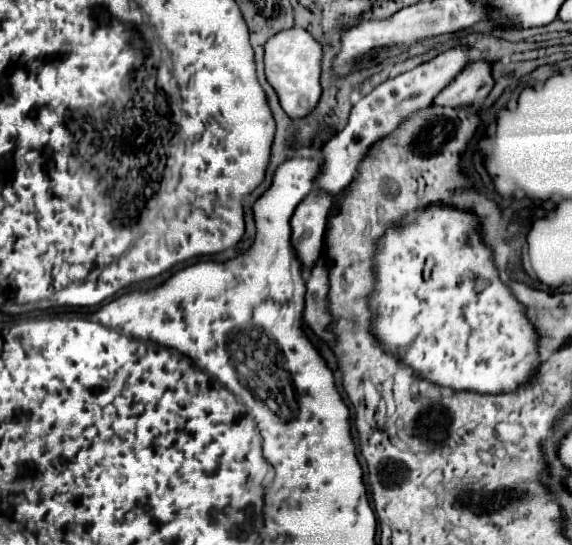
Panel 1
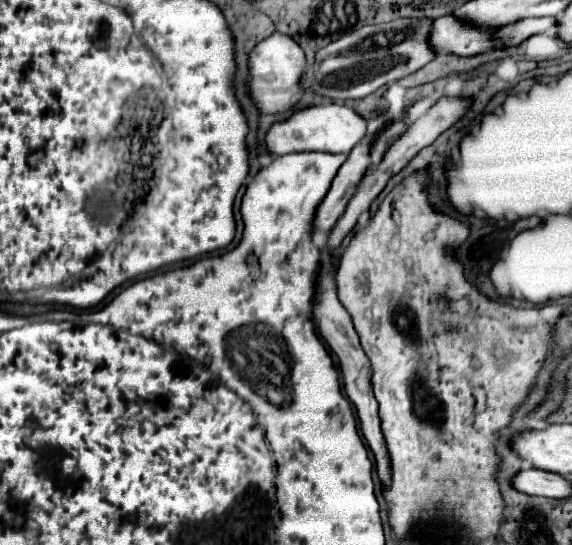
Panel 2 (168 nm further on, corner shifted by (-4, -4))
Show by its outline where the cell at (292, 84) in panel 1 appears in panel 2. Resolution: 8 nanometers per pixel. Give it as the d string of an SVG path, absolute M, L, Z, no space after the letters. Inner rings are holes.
M272 33L256 45L248 55L248 91L254 99L254 105L260 113L278 113L286 111L292 103L292 95L296 95L300 87L300 77L304 73L304 51L294 43L292 37L282 33Z

